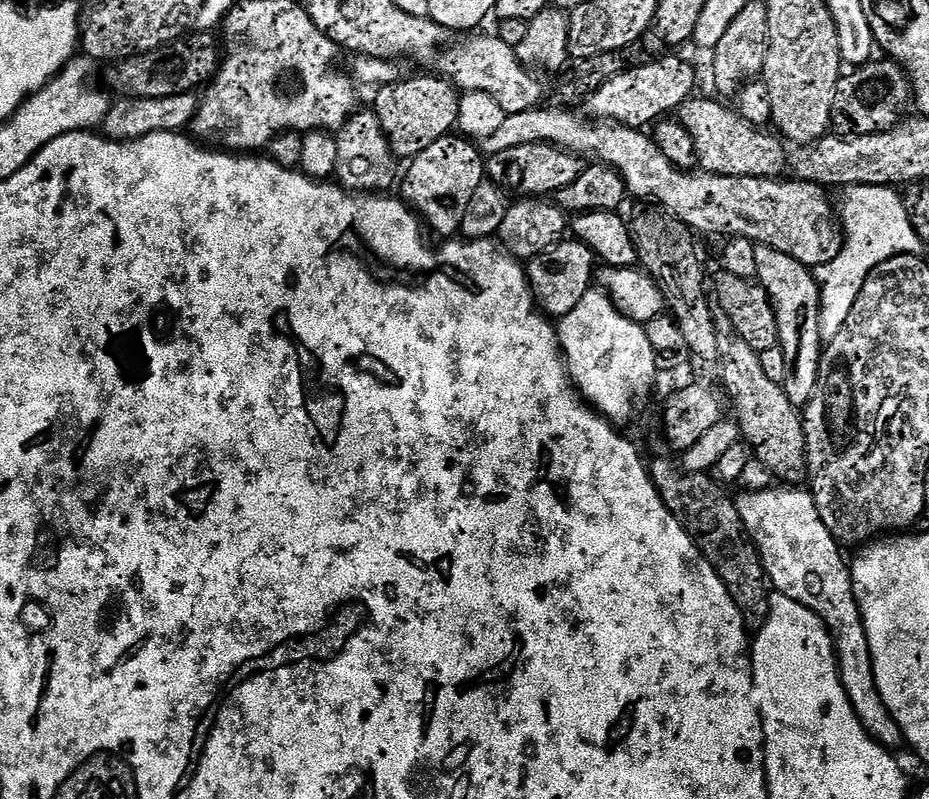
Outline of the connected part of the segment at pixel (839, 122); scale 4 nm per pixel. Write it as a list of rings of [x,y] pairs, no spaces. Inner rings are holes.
[[[876,58],[841,75],[832,107],[832,128],[838,136],[865,136],[897,128],[909,115],[912,83],[902,65],[891,58]],[[909,108],[909,112],[908,112]]]

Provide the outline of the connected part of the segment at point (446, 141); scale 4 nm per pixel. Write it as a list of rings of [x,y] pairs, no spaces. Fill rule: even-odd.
[[[460,134],[438,138],[434,146],[426,146],[422,154],[411,157],[408,173],[403,173],[404,193],[402,198],[440,236],[448,240],[460,232],[460,226],[474,190],[485,183],[486,160],[479,147],[471,139]]]

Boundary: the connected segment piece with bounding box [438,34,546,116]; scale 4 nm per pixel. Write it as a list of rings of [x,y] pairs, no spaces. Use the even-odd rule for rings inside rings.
[[[480,34],[469,35],[464,38],[469,40],[464,40],[457,48],[441,54],[439,75],[451,80],[461,93],[490,94],[490,98],[494,98],[494,102],[502,106],[505,116],[522,114],[531,108],[541,107],[546,91],[544,92],[543,86],[531,76],[533,73],[516,56],[516,49],[506,46],[499,34],[476,35]]]

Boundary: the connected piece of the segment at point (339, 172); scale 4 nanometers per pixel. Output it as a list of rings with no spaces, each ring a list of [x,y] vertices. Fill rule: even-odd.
[[[358,110],[349,116],[347,122],[343,124],[336,132],[337,145],[337,165],[335,166],[335,179],[344,191],[355,192],[357,194],[376,194],[388,190],[395,178],[397,181],[398,172],[396,176],[396,164],[398,164],[396,157],[392,153],[392,148],[389,146],[388,139],[385,137],[385,132],[382,130],[381,123],[375,111]]]

